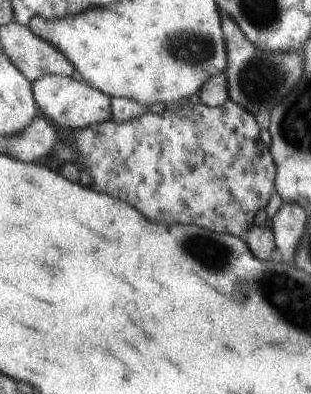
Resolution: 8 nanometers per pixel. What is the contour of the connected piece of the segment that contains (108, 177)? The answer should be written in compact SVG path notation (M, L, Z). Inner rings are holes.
M232 100L224 102L218 107L209 108L202 102L199 104L193 104L190 101L186 101L182 108L176 110L167 110L162 113L152 114L146 112L141 116L135 117L127 122L115 122L111 119L76 130L73 133L68 134L68 139L74 142L82 157L78 157L76 161L80 162L85 169L88 169L94 177L94 189L100 191L100 193L108 193L112 197L118 197L126 203L130 203L132 207L136 207L140 213L144 213L148 219L156 221L156 223L166 223L166 225L172 225L172 223L182 223L182 225L198 225L198 227L204 227L204 229L210 229L214 233L232 234L237 238L244 237L246 231L248 231L254 224L254 215L258 209L266 207L268 205L270 196L276 193L275 177L276 168L274 160L269 153L269 147L266 146L260 140L260 128L255 120L255 115L246 111L243 107L240 107ZM188 183L190 183L190 209L188 209L188 201L186 201L186 195L188 193Z

